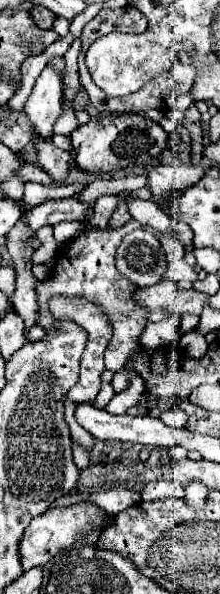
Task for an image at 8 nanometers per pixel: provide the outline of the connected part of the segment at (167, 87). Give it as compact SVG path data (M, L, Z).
M85 52L79 54L81 86L85 88L85 92L89 94L91 104L93 104L99 112L147 112L147 110L151 110L151 108L159 108L161 112L167 112L167 110L175 104L177 96L191 92L193 82L195 82L195 70L193 70L193 66L185 66L185 64L181 64L181 62L173 62L173 68L171 68L171 70L157 74L157 76L155 76L153 80L149 80L139 92L133 92L133 94L123 96L123 98L111 98L111 96L107 96L101 88L95 86L95 82L91 80L91 74L89 74L89 70L87 70L87 66L85 66L83 60L85 60Z

